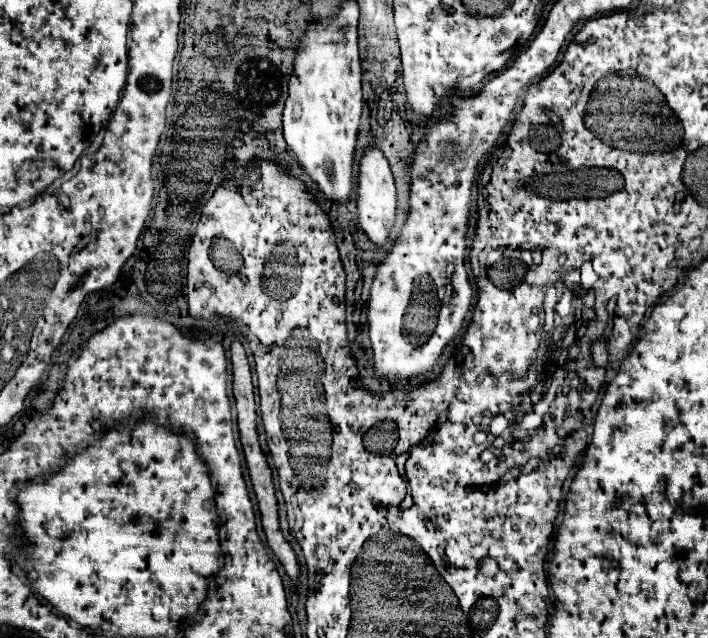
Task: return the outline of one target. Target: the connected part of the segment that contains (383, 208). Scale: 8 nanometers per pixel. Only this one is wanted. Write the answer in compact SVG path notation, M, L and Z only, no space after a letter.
M368 146L362 154L356 202L358 202L358 216L360 216L362 230L376 246L384 246L390 238L390 226L394 224L396 218L396 186L394 186L388 160L376 146Z

